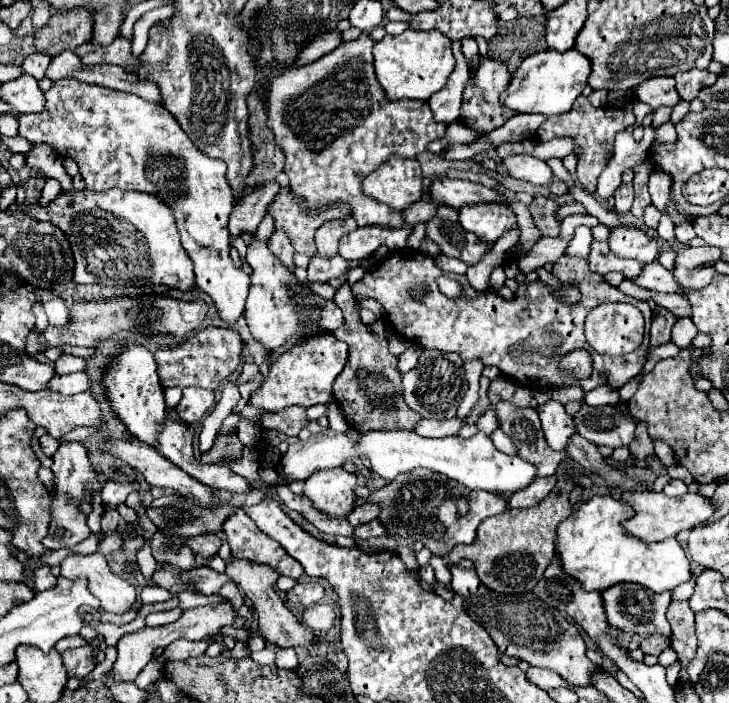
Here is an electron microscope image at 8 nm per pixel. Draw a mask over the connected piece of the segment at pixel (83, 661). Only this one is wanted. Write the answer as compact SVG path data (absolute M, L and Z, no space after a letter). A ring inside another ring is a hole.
M88 645L62 653L64 667L66 667L68 675L84 679L96 667L96 663L90 661L90 657L92 657L92 647L88 647Z

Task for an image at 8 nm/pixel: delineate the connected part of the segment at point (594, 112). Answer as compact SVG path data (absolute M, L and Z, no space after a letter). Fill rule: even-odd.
M580 95L576 101L574 101L574 107L568 111L568 113L562 113L562 115L556 115L556 117L548 117L542 127L538 129L536 137L538 141L550 141L550 139L556 139L556 137L574 137L576 141L576 151L582 149L582 155L578 159L578 169L576 169L576 177L582 185L584 191L588 191L590 195L596 193L596 181L598 181L598 175L602 173L602 169L606 167L606 161L608 161L608 147L614 143L614 137L616 133L624 131L624 129L630 129L634 125L634 113L632 113L632 103L628 103L626 107L592 107L588 97Z

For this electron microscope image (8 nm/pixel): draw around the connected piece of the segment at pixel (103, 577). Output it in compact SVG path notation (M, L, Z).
M106 535L102 545L100 545L100 551L92 553L92 555L86 555L86 557L80 557L80 555L74 555L74 557L66 557L60 567L62 567L62 575L68 577L68 579L78 579L78 577L86 577L90 583L90 593L96 595L102 603L102 609L108 611L108 613L122 614L126 611L130 611L134 605L136 605L136 589L122 577L110 573L108 569L108 563L106 563L106 555L120 549L122 545L122 537L120 535Z

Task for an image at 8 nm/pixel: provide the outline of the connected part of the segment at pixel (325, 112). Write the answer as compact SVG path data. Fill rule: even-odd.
M362 33L356 41L340 43L318 61L272 79L266 93L268 125L286 153L284 171L290 177L290 191L304 201L304 209L312 211L318 205L342 201L352 207L352 217L360 227L372 223L402 229L404 211L390 211L390 207L366 197L360 179L394 153L400 157L420 155L430 141L444 137L446 125L434 121L428 103L386 99L376 83L372 47L374 41Z

